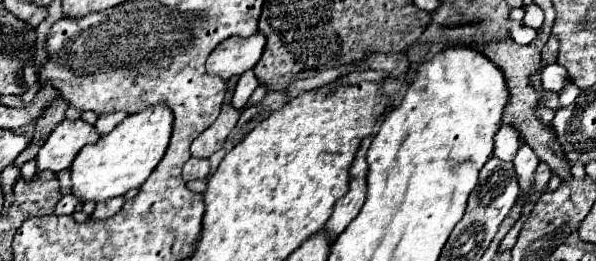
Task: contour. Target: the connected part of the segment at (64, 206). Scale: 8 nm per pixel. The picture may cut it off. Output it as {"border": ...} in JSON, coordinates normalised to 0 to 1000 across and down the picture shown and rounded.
{"border":[[[112,743],[112,751],[106,751],[106,759],[99,766],[99,782],[92,789],[92,820],[96,820],[96,828],[122,820],[122,812],[126,812],[126,789],[129,789],[129,782],[133,782],[129,751],[122,751],[122,743]]]}

